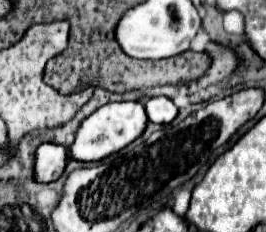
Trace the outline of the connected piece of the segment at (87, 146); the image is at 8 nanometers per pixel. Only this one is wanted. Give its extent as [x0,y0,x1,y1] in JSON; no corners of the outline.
[69,102,147,162]

